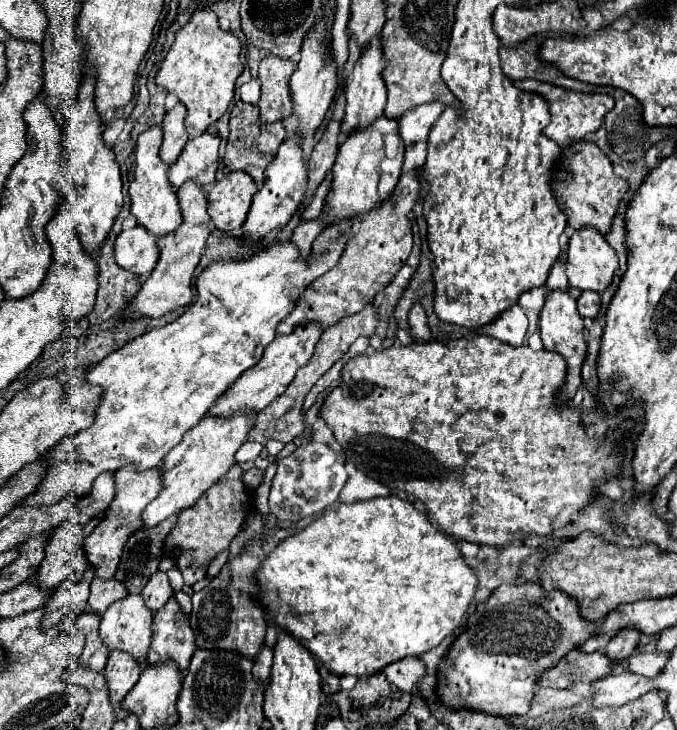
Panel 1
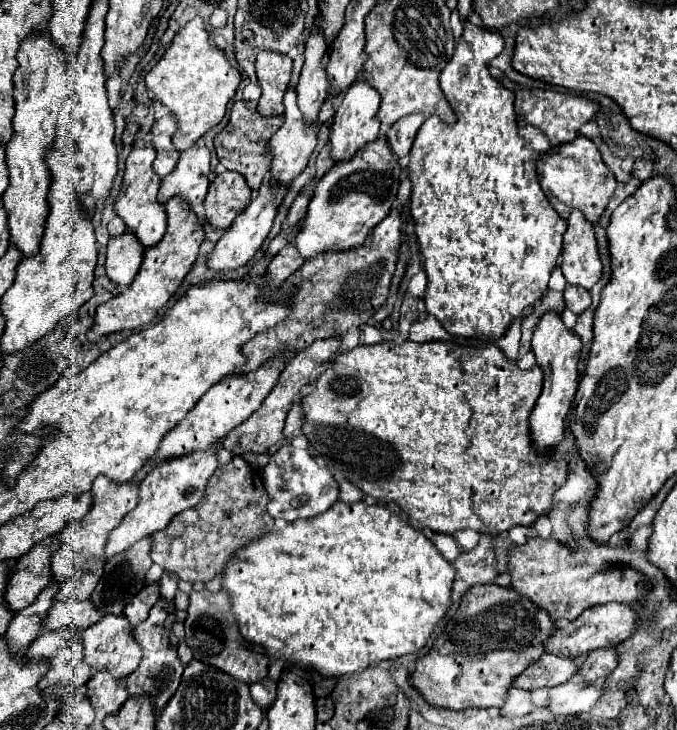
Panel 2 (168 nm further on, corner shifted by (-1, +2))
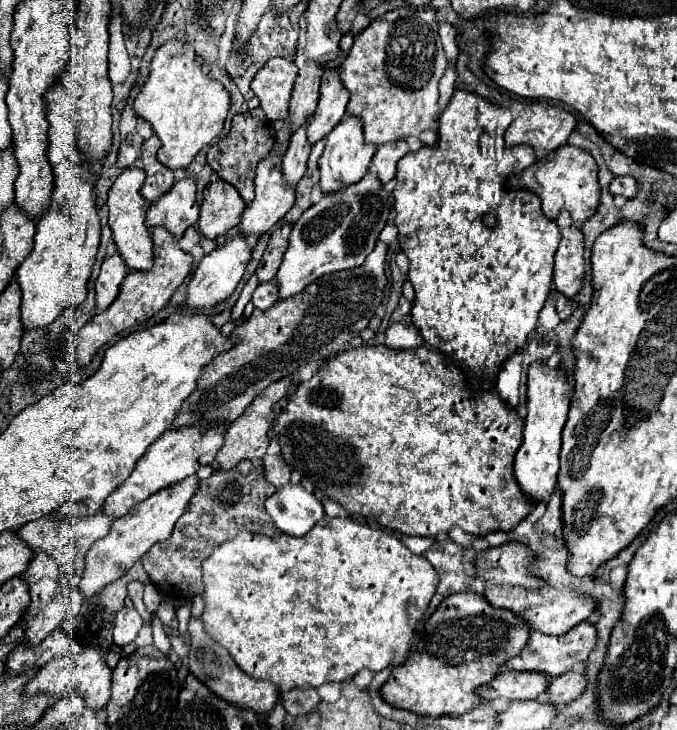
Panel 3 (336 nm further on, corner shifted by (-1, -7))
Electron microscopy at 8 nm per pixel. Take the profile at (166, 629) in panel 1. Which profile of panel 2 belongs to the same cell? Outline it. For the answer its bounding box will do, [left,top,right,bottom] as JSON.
[125,601,185,713]

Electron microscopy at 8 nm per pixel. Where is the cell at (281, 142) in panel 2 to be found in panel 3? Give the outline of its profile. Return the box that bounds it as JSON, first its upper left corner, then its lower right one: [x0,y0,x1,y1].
[237,154,295,236]

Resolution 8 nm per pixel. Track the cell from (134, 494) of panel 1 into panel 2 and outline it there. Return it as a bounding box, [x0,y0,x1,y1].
[51,475,141,599]

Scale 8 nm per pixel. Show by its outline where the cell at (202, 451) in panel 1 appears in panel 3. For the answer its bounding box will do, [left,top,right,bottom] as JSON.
[79,476,199,600]

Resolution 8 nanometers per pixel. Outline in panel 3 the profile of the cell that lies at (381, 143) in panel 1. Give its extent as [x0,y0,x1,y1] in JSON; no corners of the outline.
[275,172,391,300]

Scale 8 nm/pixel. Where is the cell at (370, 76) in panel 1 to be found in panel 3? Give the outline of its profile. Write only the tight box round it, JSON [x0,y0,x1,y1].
[319,116,377,194]

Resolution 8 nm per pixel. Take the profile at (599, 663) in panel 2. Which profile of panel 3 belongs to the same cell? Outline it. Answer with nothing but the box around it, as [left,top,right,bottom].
[543,672,585,704]

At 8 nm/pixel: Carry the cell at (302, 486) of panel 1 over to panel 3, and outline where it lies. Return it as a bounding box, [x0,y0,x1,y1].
[265,484,325,536]

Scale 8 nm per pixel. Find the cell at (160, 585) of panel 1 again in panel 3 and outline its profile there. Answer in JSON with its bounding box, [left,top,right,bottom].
[113,608,143,648]

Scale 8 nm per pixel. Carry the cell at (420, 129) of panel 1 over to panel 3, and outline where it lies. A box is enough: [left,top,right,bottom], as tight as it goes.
[371,142,409,184]

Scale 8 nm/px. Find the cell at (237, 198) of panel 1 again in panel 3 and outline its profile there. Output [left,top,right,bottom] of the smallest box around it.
[199,180,245,238]

